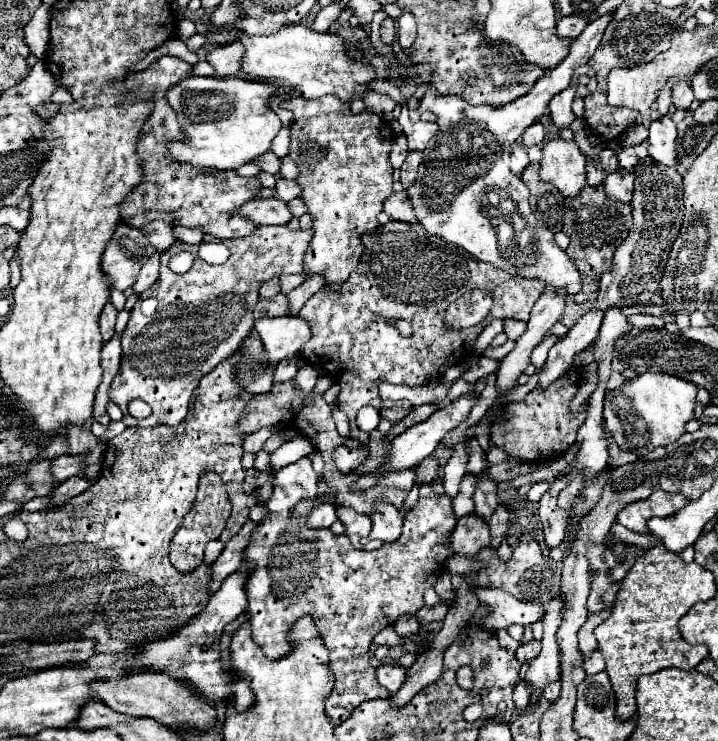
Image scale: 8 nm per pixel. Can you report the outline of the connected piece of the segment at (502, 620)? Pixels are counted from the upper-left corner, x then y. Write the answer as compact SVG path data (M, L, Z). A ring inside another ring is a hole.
M481 588L481 604L493 610L493 614L483 620L485 628L489 630L509 628L513 624L525 626L543 618L543 608L539 604L517 600L511 594L495 588Z

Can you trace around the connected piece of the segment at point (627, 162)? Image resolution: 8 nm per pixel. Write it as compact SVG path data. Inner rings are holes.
M647 142L635 144L635 146L623 146L621 152L617 152L619 160L619 172L629 172L635 164L639 164L647 156Z

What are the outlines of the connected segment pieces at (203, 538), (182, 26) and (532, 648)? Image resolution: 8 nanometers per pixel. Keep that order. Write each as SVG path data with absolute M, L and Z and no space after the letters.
M214 471L204 472L199 480L197 500L193 502L191 510L187 512L181 528L177 530L177 534L171 542L169 556L171 556L171 560L177 562L177 568L181 572L191 572L197 564L203 562L205 544L219 538L229 514L231 514L231 502L229 502L227 490L225 490L220 476Z
M183 18L177 26L177 36L181 41L186 41L193 34L196 34L195 24L189 19Z
M531 640L531 642L523 642L515 652L515 656L519 662L531 662L539 654L539 650L541 650L541 644L537 640Z

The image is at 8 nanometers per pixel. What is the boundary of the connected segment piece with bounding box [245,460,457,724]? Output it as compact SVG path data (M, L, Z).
M297 460L275 472L273 496L267 502L269 516L261 520L259 528L251 534L249 546L245 548L245 558L253 560L255 564L255 570L251 574L253 578L249 578L247 584L249 606L245 614L251 620L253 640L269 658L285 656L291 650L287 640L289 626L305 614L313 616L315 626L329 650L329 668L335 674L335 688L327 700L327 716L335 724L341 724L361 702L389 698L389 692L381 688L375 678L375 668L369 664L369 646L379 630L395 624L397 616L415 614L423 606L423 592L437 582L437 578L445 570L445 560L449 556L449 550L441 544L441 536L451 532L457 520L451 510L451 500L445 494L437 496L431 490L431 484L419 484L419 502L403 516L401 538L397 542L387 542L373 552L357 550L353 548L349 536L337 536L331 530L313 530L305 524L305 518L289 516L291 508L301 498L317 496L317 484L319 476L315 474L311 460Z

